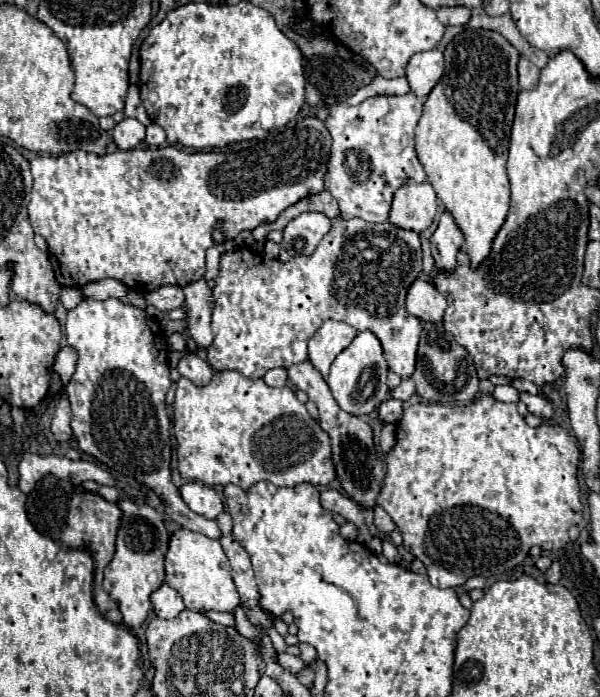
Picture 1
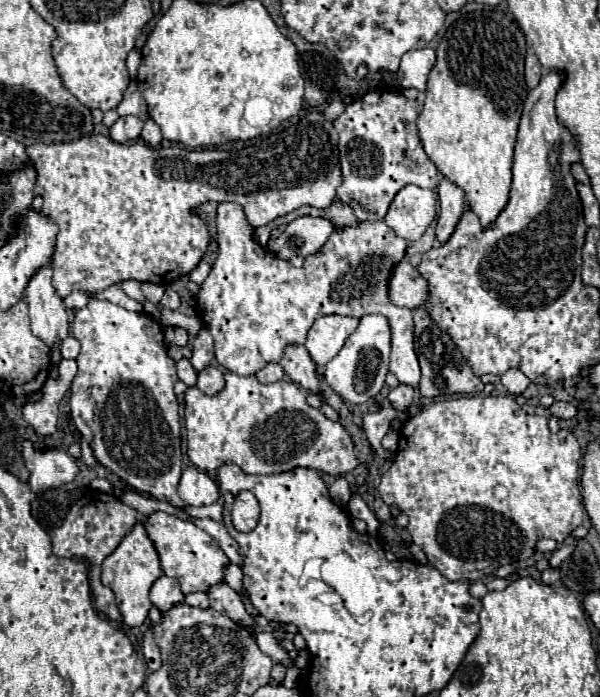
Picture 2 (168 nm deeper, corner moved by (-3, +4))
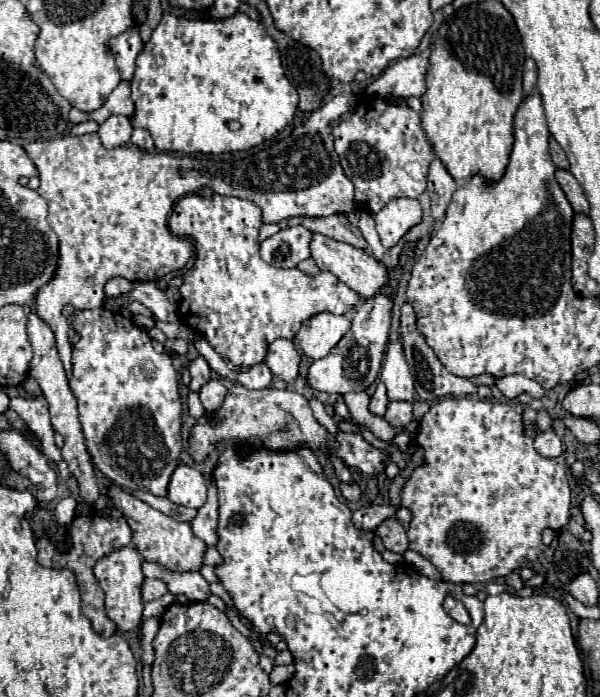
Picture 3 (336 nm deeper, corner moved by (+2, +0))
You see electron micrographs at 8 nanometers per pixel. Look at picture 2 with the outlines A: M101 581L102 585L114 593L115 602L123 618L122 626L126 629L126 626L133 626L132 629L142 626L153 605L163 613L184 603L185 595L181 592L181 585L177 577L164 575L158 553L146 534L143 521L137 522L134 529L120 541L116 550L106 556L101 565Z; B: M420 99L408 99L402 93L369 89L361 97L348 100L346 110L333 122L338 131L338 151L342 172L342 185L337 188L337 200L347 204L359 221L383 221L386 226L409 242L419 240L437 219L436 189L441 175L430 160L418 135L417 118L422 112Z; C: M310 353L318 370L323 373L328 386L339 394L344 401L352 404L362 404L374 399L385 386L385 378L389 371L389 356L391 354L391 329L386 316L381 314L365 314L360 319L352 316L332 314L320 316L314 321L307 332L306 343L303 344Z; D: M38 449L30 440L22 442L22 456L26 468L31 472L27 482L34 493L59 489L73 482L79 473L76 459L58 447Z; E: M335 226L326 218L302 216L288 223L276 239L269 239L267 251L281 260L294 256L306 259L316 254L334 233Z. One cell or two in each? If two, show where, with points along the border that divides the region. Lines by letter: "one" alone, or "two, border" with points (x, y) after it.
A: two, border (162, 572), (149, 589), (148, 596), (153, 604)
B: two, border (435, 190), (433, 188), (419, 187), (412, 183), (404, 185), (390, 202), (383, 220)
C: two, border (359, 319), (357, 326), (322, 370)
D: one
E: one

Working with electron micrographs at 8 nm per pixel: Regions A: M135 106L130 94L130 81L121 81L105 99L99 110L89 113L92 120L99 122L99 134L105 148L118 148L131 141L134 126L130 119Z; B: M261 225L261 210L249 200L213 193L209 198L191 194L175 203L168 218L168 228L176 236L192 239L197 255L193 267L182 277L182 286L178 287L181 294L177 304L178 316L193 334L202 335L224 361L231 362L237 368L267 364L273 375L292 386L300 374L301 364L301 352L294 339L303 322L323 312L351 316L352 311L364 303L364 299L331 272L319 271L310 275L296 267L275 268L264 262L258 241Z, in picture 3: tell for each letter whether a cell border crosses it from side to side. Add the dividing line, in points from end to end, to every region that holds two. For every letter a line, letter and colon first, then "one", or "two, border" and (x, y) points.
A: two, border (130, 118), (126, 115), (115, 114), (107, 117), (100, 124)
B: two, border (293, 341), (284, 337), (274, 340), (266, 349), (264, 362)

